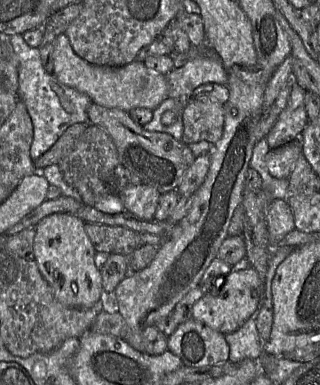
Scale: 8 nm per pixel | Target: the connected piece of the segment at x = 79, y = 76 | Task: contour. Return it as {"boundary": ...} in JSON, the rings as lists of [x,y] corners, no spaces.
{"boundary":[[[65,34],[56,36],[53,62],[52,73],[60,83],[88,95],[92,102],[105,107],[126,112],[136,107],[154,109],[168,96],[167,75],[150,70],[137,60],[120,67],[91,64],[74,52]]]}

